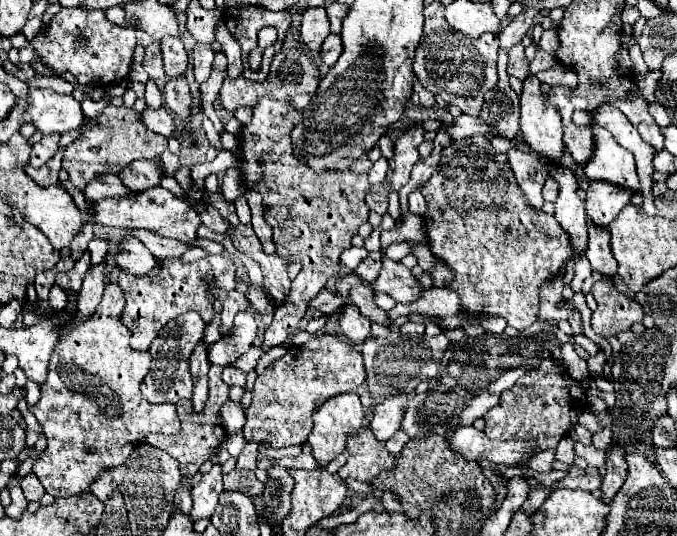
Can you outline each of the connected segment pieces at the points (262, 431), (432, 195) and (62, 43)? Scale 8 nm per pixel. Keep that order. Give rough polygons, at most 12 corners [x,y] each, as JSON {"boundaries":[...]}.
{"boundaries":[[[324,334],[252,388],[244,436],[304,444],[312,412],[358,392],[364,358]],[[486,136],[420,190],[468,316],[534,324],[572,258]],[[62,8],[32,40],[80,86],[128,78],[134,28]]]}

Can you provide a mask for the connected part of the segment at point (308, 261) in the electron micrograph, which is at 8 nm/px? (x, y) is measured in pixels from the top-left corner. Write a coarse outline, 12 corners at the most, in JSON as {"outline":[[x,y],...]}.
{"outline":[[258,98],[238,166],[276,254],[302,264],[264,332],[296,332],[370,212],[372,162],[312,170],[292,154],[304,112]]}

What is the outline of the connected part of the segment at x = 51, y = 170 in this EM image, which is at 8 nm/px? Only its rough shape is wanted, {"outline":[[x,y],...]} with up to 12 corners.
{"outline":[[60,148],[42,168],[26,166],[26,174],[40,186],[58,184],[60,162],[64,148]]}

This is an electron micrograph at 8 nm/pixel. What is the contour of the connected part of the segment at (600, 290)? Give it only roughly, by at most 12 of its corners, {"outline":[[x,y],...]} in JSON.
{"outline":[[610,278],[590,292],[592,330],[616,336],[644,318],[642,306]]}

